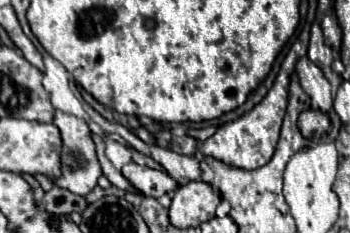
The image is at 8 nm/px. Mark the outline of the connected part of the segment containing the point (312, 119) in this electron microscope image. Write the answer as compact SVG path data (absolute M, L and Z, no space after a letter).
M305 110L305 112L301 112L299 130L301 130L301 134L307 140L325 134L329 130L329 126L331 126L331 122L329 122L325 112L319 112L319 110Z

